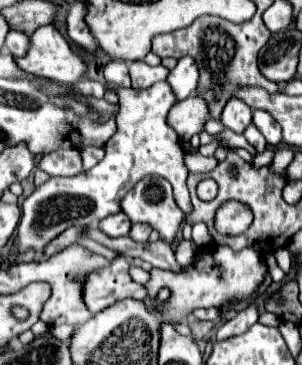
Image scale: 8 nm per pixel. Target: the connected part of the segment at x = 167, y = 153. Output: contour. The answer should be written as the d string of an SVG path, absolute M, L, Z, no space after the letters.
M158 82L152 88L144 88L144 90L134 90L134 88L118 88L108 84L108 88L114 88L118 92L120 98L120 112L116 116L116 124L118 124L118 132L106 142L104 150L106 156L102 162L98 162L94 168L90 168L84 174L78 176L60 176L60 178L50 178L48 182L44 182L42 186L38 186L22 204L22 218L18 224L18 232L16 232L16 240L18 240L18 254L24 254L26 250L34 250L36 258L34 262L40 262L44 256L44 248L60 234L64 232L68 226L90 226L90 224L98 224L102 218L120 212L120 200L126 196L128 190L132 190L136 186L138 180L142 180L146 174L158 174L162 178L166 178L172 188L174 188L174 200L176 204L182 208L184 214L188 214L192 210L190 204L190 196L188 196L188 188L186 188L186 178L188 178L188 170L184 166L184 148L182 142L176 134L176 130L168 124L168 112L172 108L172 104L176 104L176 94L172 92L168 82Z

